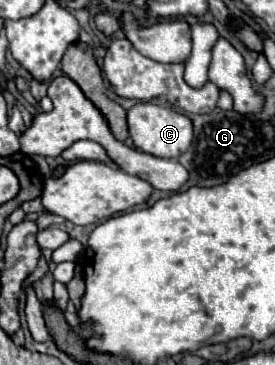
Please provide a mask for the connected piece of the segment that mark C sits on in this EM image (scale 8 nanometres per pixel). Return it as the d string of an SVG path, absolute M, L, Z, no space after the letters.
M137 103L135 107L131 107L127 111L127 123L129 123L129 135L133 139L133 145L139 151L145 151L155 157L177 159L189 149L194 139L193 125L187 115L177 113L163 105L155 105L155 103Z

